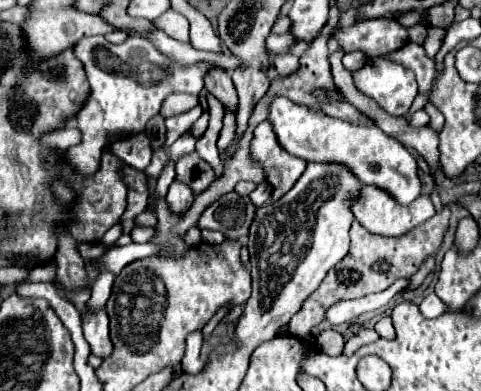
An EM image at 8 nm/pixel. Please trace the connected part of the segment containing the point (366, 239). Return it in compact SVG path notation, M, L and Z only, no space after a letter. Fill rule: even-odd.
M448 207L442 209L442 213L436 213L432 219L428 219L426 223L414 227L412 231L400 235L400 237L386 237L386 235L376 235L376 233L368 233L356 219L352 221L352 229L350 229L350 251L348 255L334 265L328 275L324 277L324 281L320 283L320 287L304 301L302 309L290 319L288 323L288 331L300 339L304 339L306 335L310 335L310 329L316 327L322 319L324 319L324 311L334 305L336 301L342 299L354 299L354 297L364 297L368 293L376 293L376 291L384 291L388 289L396 279L400 277L410 277L418 271L418 267L422 265L422 261L426 259L426 255L434 253L440 243L442 237L449 227L450 213Z

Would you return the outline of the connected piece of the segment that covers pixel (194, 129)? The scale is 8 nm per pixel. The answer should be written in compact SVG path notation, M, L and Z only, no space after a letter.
M204 111L200 118L192 125L190 133L198 140L208 127L209 113Z

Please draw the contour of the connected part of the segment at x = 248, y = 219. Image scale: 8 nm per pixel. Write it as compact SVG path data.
M230 191L216 199L200 217L198 227L210 227L224 233L226 241L238 241L248 235L248 229L256 215L256 205L248 199Z

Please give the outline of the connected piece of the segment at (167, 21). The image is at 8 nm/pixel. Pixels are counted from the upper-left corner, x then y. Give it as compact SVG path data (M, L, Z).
M168 9L164 15L160 15L154 25L158 29L164 29L170 37L180 39L180 41L188 41L188 19L180 13L176 13L174 9Z

